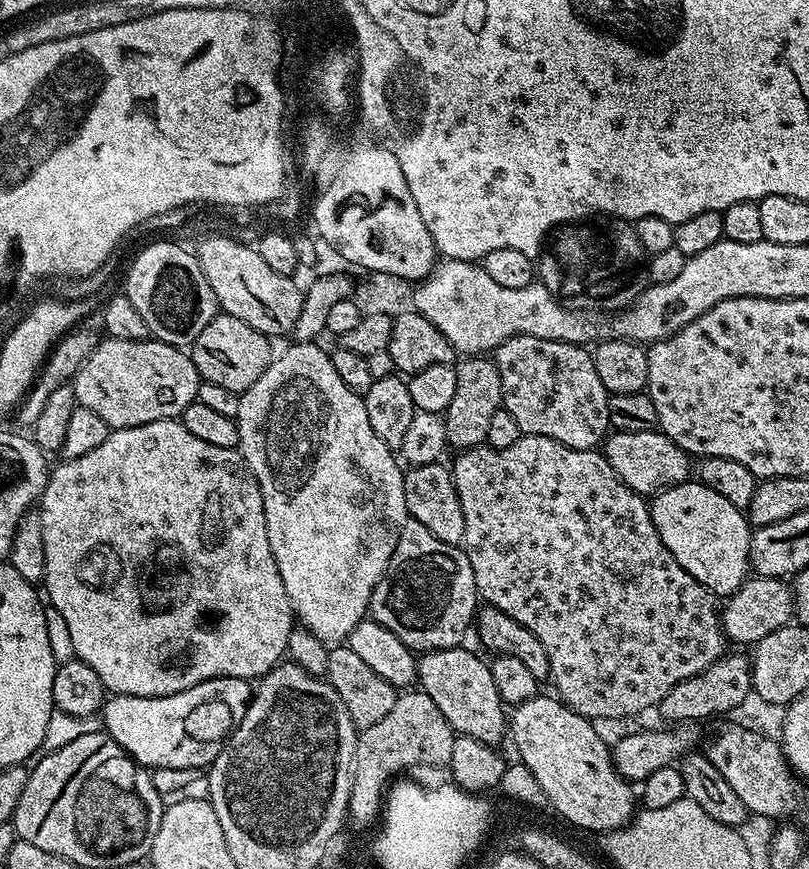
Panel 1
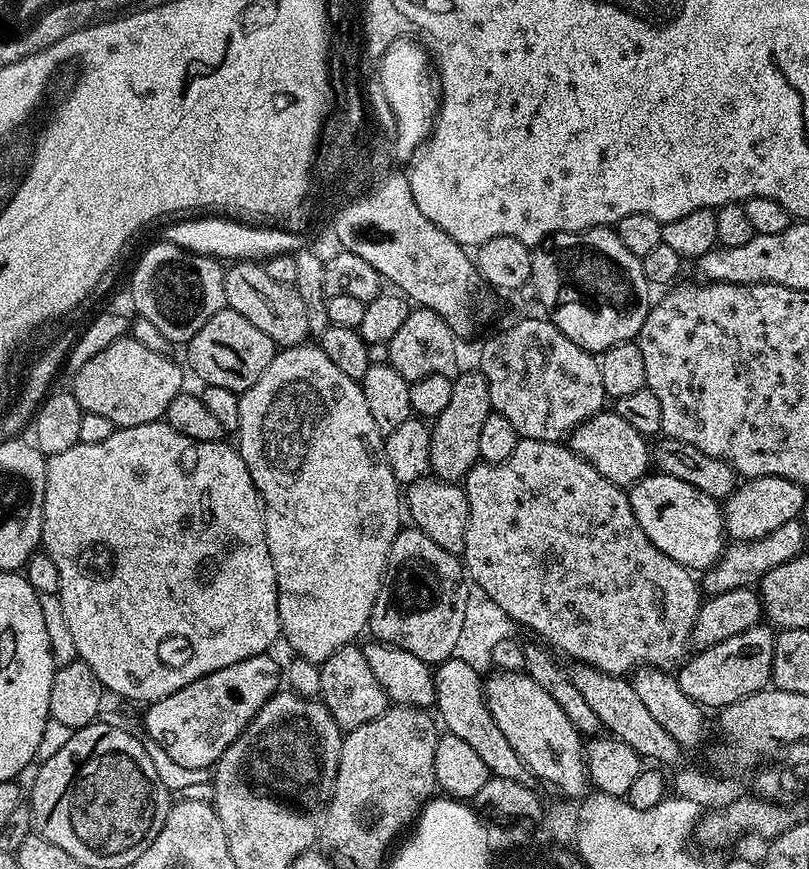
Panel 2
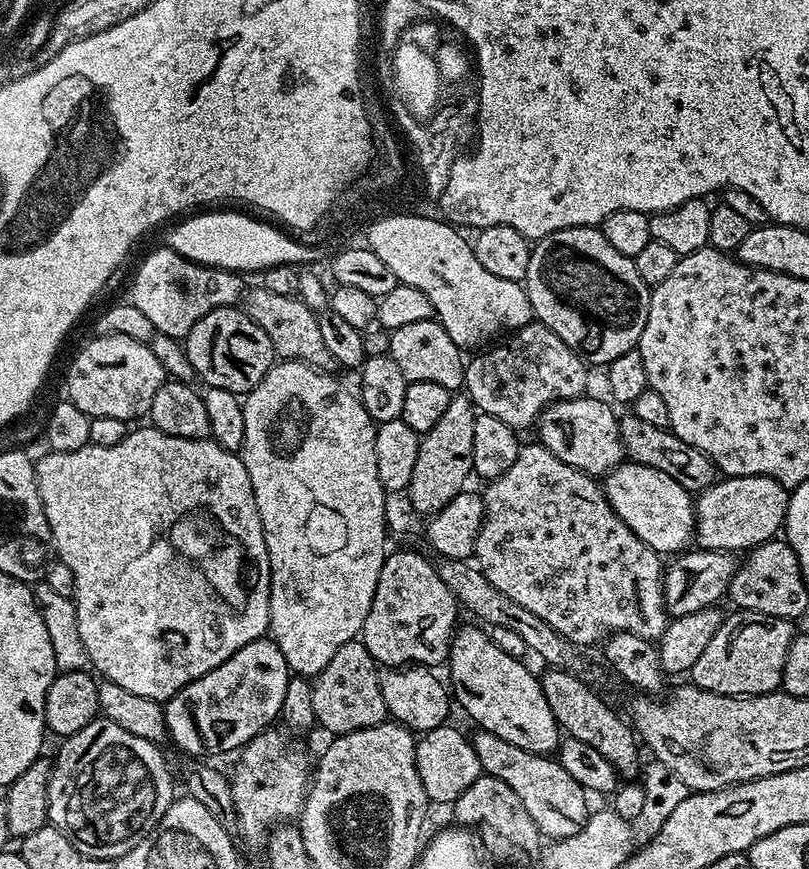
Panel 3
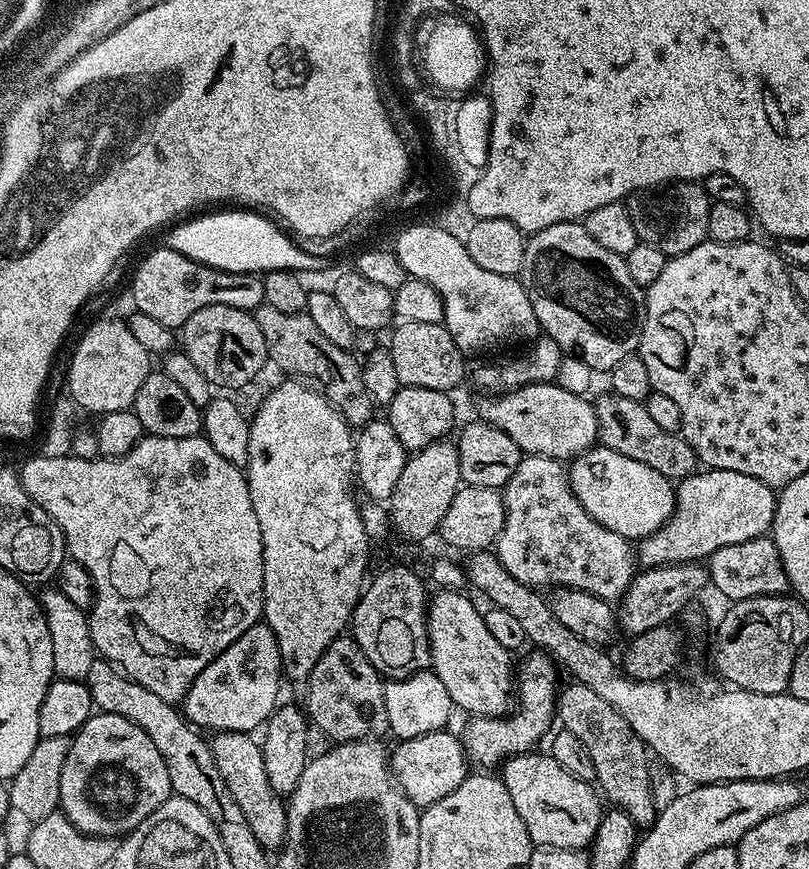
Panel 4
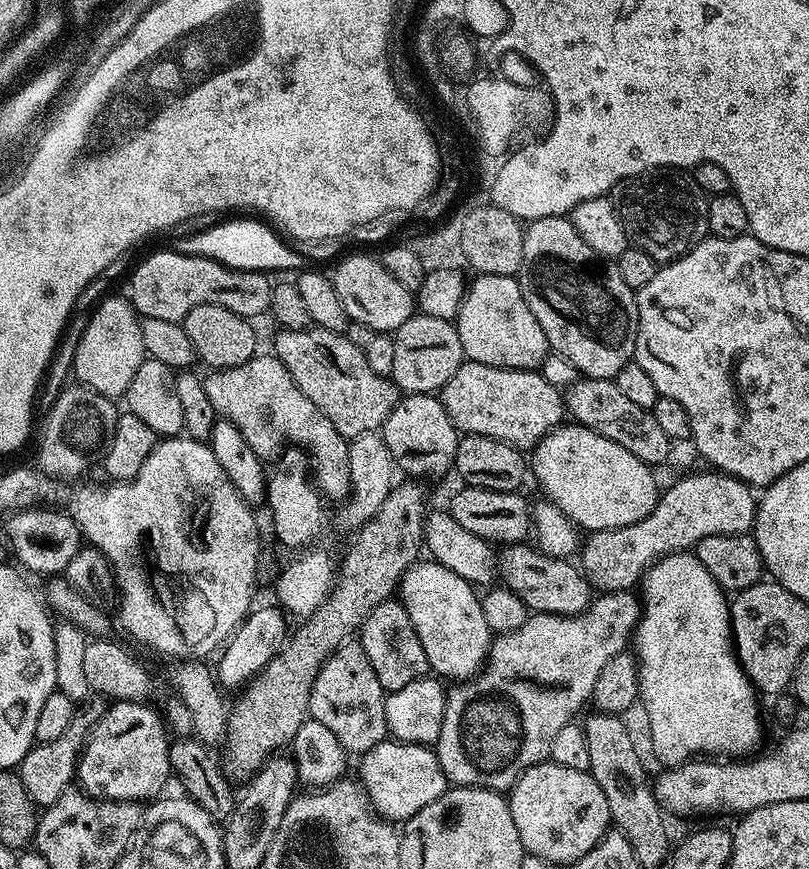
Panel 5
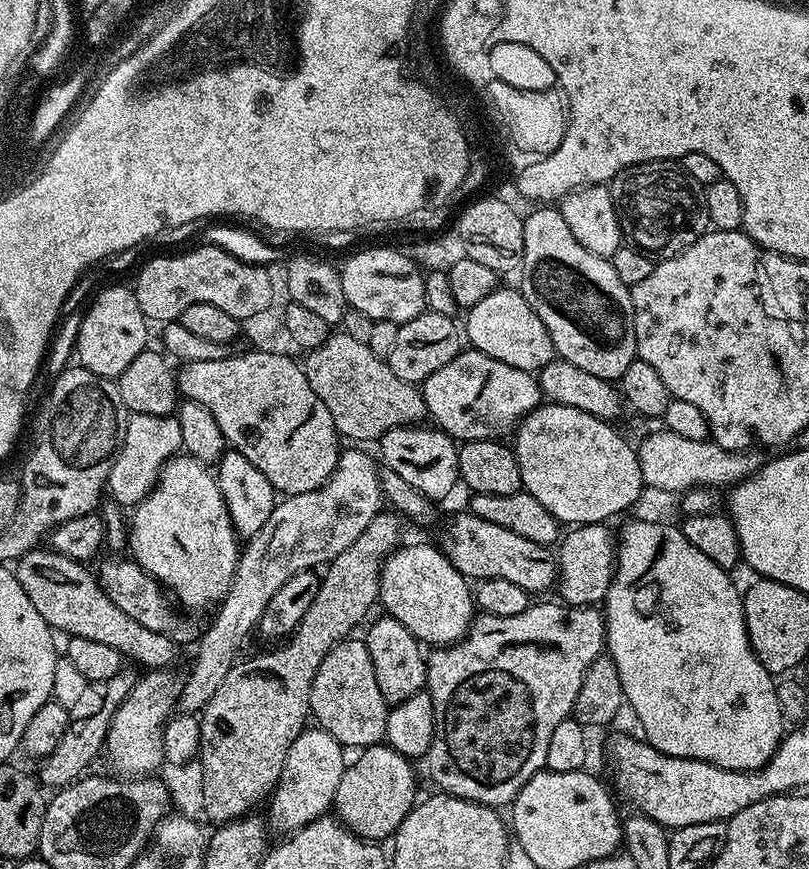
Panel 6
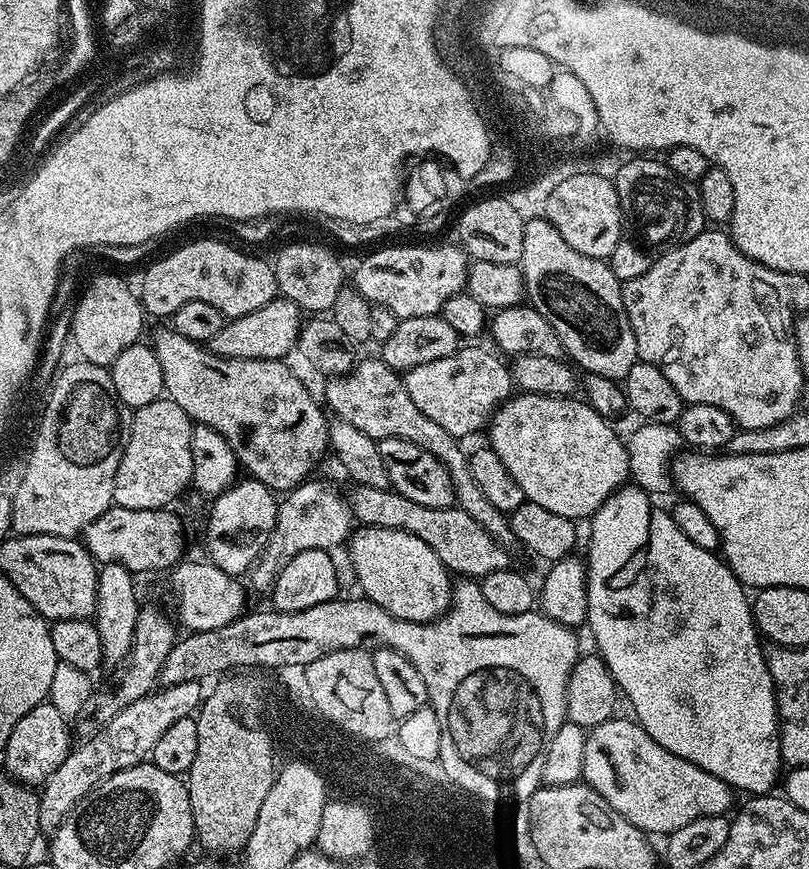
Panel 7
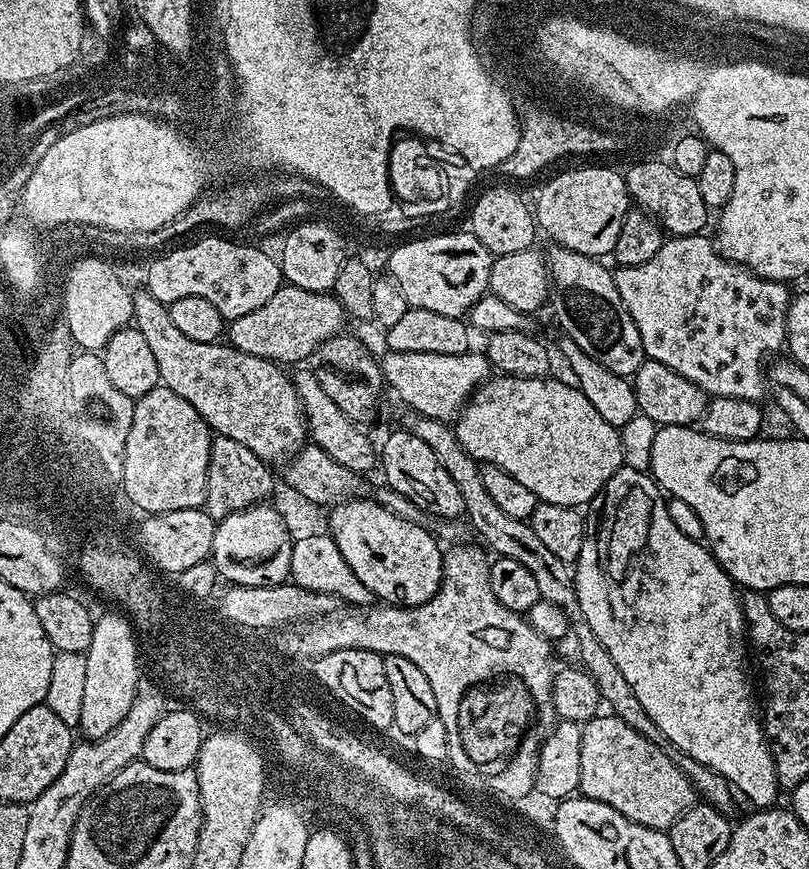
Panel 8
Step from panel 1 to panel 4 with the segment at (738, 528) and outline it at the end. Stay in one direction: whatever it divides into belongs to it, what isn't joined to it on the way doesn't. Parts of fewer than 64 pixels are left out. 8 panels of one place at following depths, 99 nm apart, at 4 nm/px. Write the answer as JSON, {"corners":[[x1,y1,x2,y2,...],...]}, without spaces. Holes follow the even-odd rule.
{"corners":[[593,446,580,453,567,465,568,484,582,502,582,510,606,530,622,534,629,542,639,542,654,534,672,517,676,505,676,489,658,470,650,470,646,462,634,462,618,450]]}

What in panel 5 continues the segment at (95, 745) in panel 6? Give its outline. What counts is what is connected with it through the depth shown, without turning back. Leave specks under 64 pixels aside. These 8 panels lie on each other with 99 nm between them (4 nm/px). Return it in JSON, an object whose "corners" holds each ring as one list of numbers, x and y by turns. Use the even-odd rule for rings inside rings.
{"corners":[[96,696,86,698,76,709,76,714,70,722,70,726,62,732,61,737,53,742,38,742,33,745,22,763,18,765,17,775,26,790,28,797,37,807,45,808,57,801,58,798,67,791,67,788,75,779,76,764,79,760,80,752,84,748,87,735,93,725,100,720,104,712,103,701]]}

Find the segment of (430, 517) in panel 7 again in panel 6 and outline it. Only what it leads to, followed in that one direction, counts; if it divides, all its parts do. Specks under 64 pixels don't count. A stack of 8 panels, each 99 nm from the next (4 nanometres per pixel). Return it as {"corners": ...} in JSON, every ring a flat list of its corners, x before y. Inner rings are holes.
{"corners":[[471,510,460,512,444,528,442,551,454,567,469,581,479,582,490,578,506,578,506,582,515,582,529,594,544,592,558,580,558,560,551,547,530,542,514,530,505,530,478,518]]}

